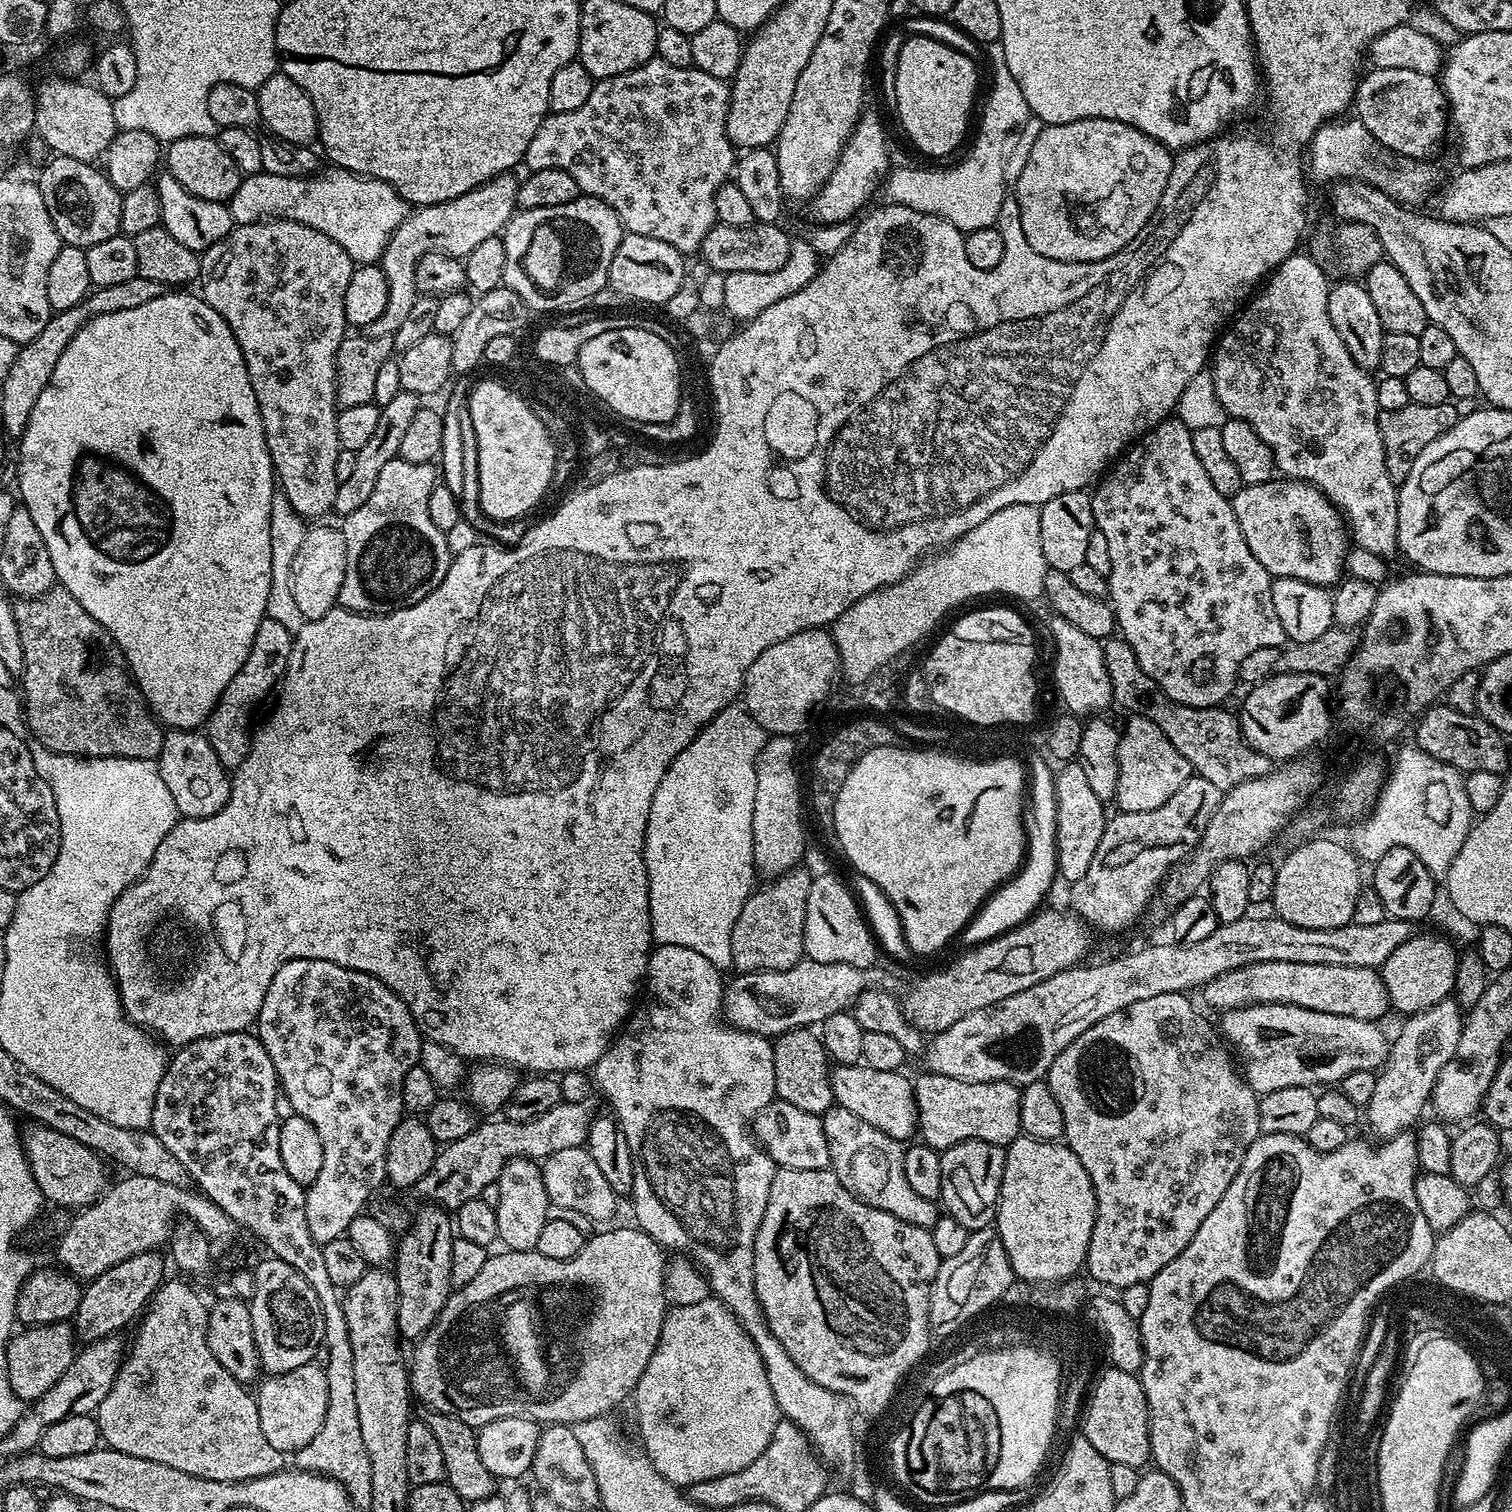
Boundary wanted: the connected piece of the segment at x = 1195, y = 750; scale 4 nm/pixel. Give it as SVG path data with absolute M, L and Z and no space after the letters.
M1108 638L1103 641L1103 646L1106 674L1110 674L1113 701L1117 705L1120 703L1125 708L1125 713L1141 716L1154 722L1154 726L1158 726L1158 730L1162 730L1162 734L1166 734L1166 738L1170 738L1174 750L1178 750L1178 754L1182 754L1182 758L1186 758L1186 762L1190 762L1195 775L1206 778L1206 782L1214 782L1214 786L1218 786L1222 790L1227 790L1273 771L1274 761L1266 754L1255 752L1245 742L1244 733L1240 731L1239 719L1235 715L1231 716L1226 710L1227 707L1195 708L1174 702L1152 681L1150 674L1146 674L1146 670L1142 670L1142 666L1138 666L1138 658L1134 658L1134 650L1130 650L1130 646L1124 639Z

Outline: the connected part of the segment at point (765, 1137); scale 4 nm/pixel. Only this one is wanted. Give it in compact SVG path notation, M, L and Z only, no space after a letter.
M773 1098L756 1115L754 1135L757 1144L763 1147L764 1153L781 1168L822 1170L832 1163L830 1146L824 1133L823 1119L806 1110L798 1110L798 1106L790 1106L790 1102L785 1100Z

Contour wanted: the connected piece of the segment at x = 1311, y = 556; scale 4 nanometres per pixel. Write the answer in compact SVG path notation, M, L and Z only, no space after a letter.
M1273 478L1261 484L1243 485L1231 502L1250 554L1266 566L1273 578L1289 576L1332 586L1345 575L1344 560L1350 549L1347 523L1340 509L1313 484L1306 480Z

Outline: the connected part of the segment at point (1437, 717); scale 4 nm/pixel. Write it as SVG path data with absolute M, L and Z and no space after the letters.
M1440 702L1420 713L1416 724L1414 743L1426 754L1438 758L1438 762L1454 766L1461 774L1490 770L1501 774L1507 773L1508 744L1505 733L1500 732L1490 722L1478 714L1462 714L1458 710Z

